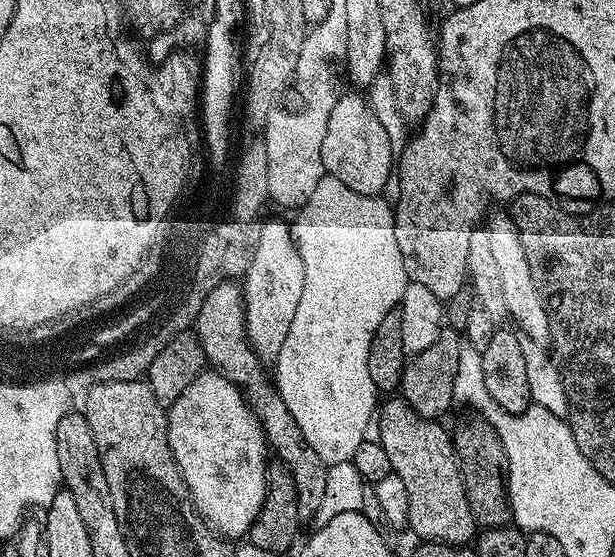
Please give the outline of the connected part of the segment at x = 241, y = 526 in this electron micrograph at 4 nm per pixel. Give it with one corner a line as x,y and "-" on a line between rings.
203,371
191,383
191,387
187,387
187,391
183,391
183,395
179,395
179,399
168,406
165,422
171,455
193,497
193,505
222,537
244,538
263,507
267,480
267,446
261,421
252,405
245,400
242,390
232,385
222,373

